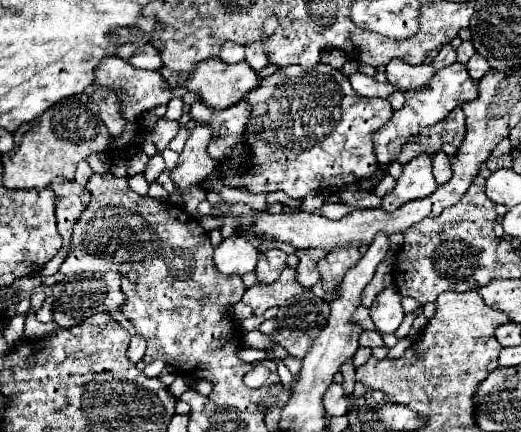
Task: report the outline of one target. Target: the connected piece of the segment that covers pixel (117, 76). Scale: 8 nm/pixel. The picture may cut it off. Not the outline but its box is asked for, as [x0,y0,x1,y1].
[94,56,172,150]

